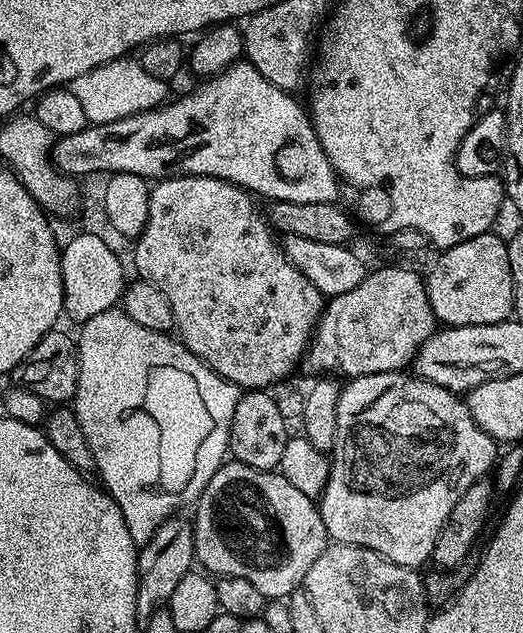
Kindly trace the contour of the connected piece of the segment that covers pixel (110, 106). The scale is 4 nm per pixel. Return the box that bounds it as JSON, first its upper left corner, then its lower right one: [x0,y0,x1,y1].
[68,58,169,125]

